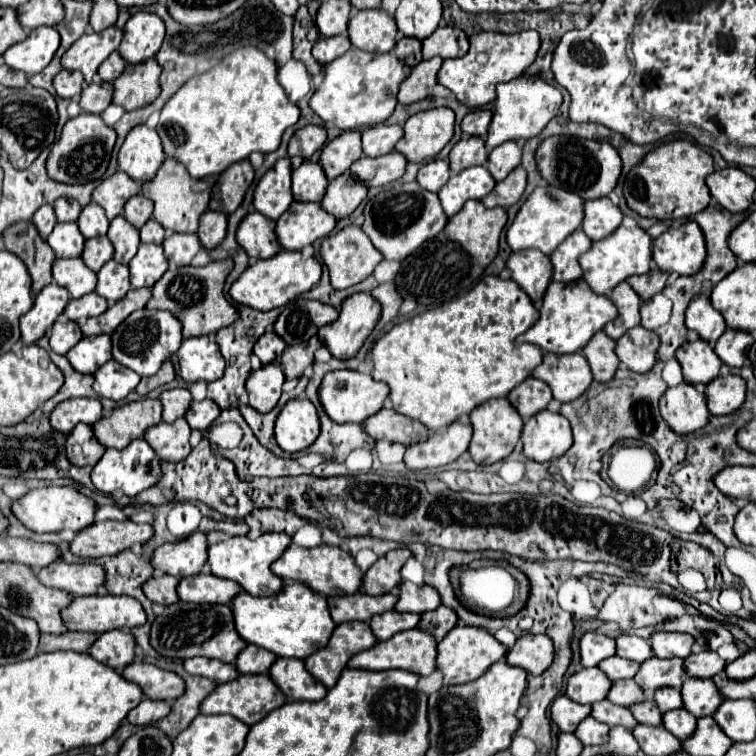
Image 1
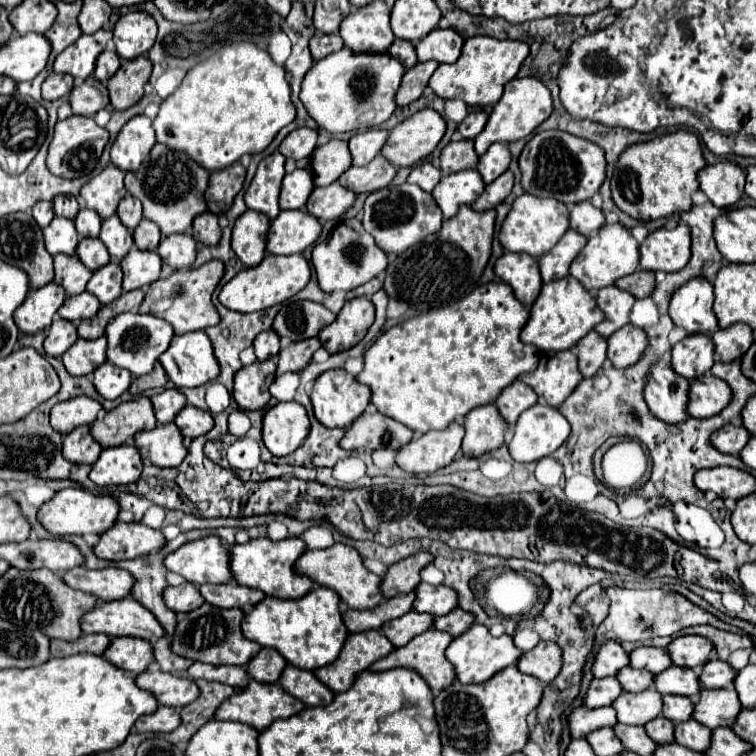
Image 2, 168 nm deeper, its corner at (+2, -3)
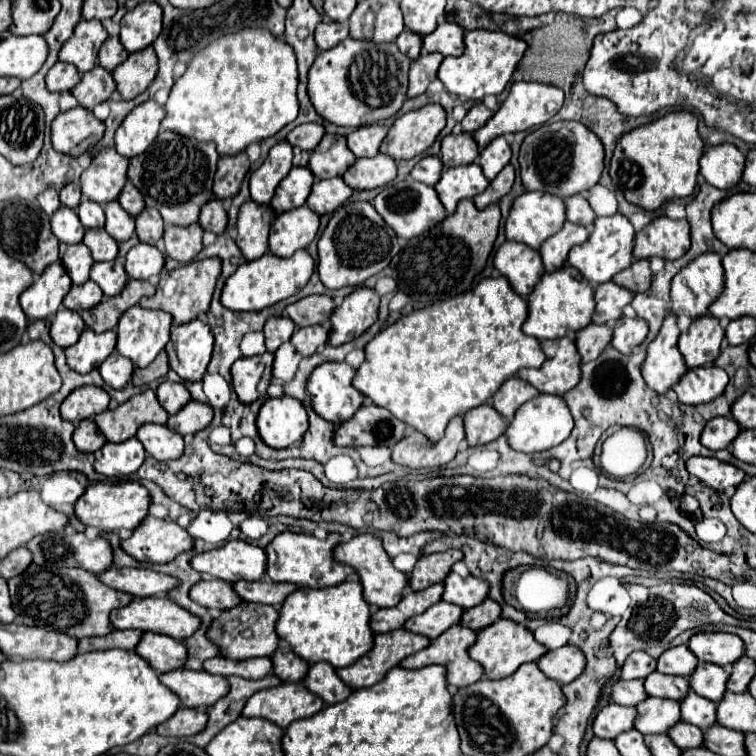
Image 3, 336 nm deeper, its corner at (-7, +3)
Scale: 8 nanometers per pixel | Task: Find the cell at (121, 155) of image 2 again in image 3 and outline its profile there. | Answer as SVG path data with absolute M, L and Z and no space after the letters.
M153 99L137 105L115 133L115 149L119 155L125 155L129 159L141 155L155 141L163 115L165 109Z

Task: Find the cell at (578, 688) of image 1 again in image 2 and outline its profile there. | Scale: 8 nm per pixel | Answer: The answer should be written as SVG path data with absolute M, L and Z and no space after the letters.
M606 677L606 679L594 679L590 683L588 695L584 699L586 707L594 709L594 707L604 707L604 705L612 705L614 699L618 699L618 695L622 693L622 685L616 677Z

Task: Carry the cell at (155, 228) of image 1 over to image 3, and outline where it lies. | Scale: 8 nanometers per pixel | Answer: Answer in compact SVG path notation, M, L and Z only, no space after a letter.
M145 207L137 217L137 235L141 243L149 243L155 245L161 237L163 237L163 219L159 215L159 211L155 211L153 207Z

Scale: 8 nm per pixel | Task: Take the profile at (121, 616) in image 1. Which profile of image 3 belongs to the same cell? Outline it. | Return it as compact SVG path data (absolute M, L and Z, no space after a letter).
M143 597L131 601L127 607L119 607L109 615L115 629L139 629L171 635L173 639L185 639L195 633L199 619L185 609L179 609L163 597Z

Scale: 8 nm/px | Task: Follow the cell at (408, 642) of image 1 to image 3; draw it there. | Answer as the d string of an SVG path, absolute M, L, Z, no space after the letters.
M457 623L433 639L429 647L405 657L399 667L419 669L437 663L445 667L449 685L467 687L481 679L481 665L467 655L467 647L471 647L471 643L475 643L475 631Z

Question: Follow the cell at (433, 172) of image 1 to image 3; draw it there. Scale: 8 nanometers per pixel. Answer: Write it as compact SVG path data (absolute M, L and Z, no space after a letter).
M423 157L411 171L411 177L425 183L425 185L431 185L435 187L435 183L441 179L441 173L443 173L443 163L439 157Z

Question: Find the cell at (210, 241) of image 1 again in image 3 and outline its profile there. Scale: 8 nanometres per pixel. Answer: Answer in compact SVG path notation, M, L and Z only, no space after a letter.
M211 199L209 203L203 205L203 211L199 215L199 225L205 231L213 231L217 235L221 235L227 227L227 211L223 207L223 201L219 199Z

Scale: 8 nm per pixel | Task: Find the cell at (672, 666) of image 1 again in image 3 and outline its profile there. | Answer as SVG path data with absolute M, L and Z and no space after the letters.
M699 661L695 671L689 677L689 685L691 689L701 695L707 697L715 703L719 703L719 699L725 693L725 683L727 683L727 671L721 669L719 665L713 663L703 663Z

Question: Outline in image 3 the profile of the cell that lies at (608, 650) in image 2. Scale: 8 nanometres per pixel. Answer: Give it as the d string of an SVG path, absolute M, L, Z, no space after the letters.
M633 651L621 665L621 679L645 679L655 671L655 659L645 651Z

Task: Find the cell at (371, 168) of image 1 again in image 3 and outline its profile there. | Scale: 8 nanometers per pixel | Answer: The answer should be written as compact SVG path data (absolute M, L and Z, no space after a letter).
M379 153L371 159L357 159L343 175L343 179L349 187L365 191L365 189L375 189L391 183L395 175L397 175L395 159Z

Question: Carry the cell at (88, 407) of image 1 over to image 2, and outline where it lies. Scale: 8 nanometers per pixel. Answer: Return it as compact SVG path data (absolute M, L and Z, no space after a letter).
M80 395L64 403L56 403L50 411L50 423L56 431L66 435L78 425L90 425L96 419L100 409L102 405L96 399Z

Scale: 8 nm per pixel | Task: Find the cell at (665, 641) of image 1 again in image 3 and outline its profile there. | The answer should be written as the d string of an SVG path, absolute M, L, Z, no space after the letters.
M695 633L687 647L699 661L731 665L743 653L743 641L733 633Z

